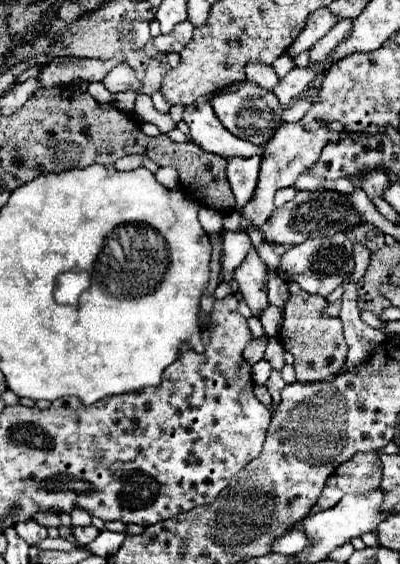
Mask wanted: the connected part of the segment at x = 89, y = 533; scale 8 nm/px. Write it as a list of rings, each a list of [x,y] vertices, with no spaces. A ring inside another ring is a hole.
[[[76,526],[74,528],[74,538],[80,546],[88,546],[90,542],[94,542],[98,538],[98,528],[96,526]]]

